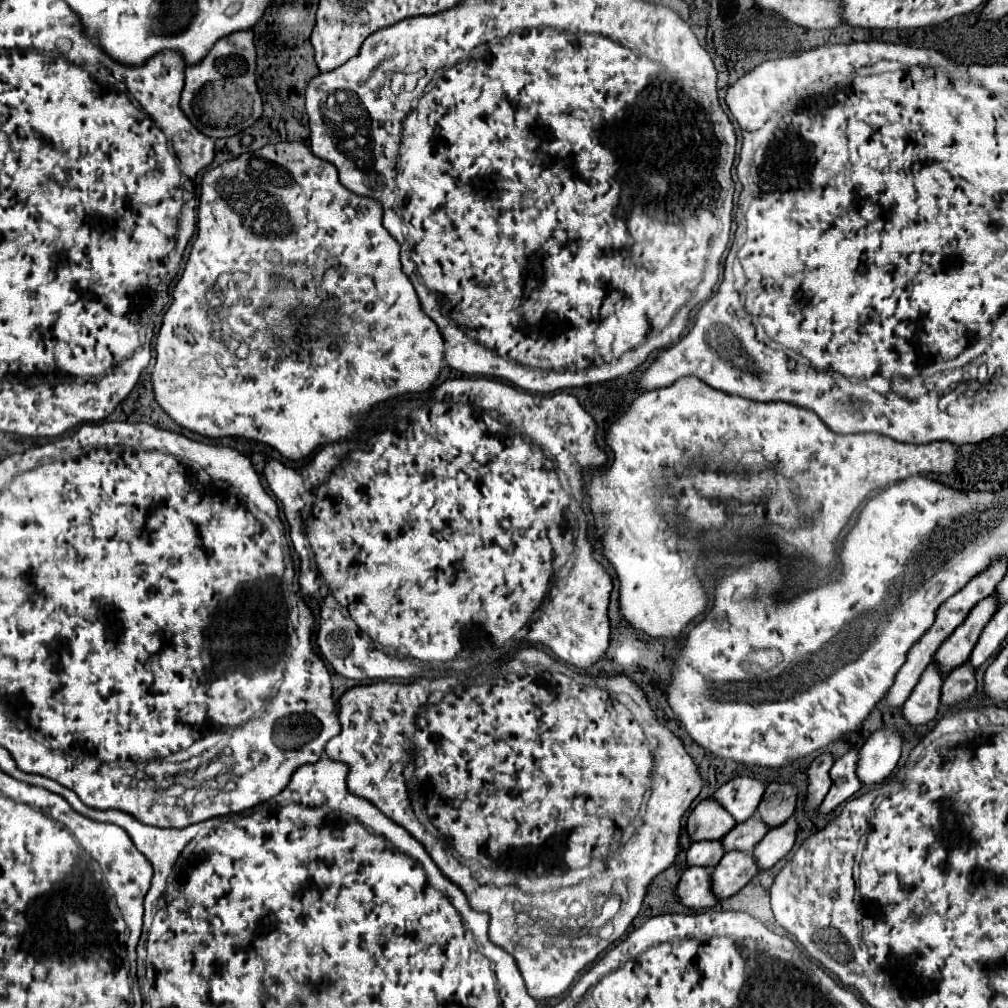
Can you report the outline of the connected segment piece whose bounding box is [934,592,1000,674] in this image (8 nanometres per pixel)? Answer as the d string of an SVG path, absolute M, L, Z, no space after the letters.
M996 592L988 596L986 600L980 600L970 610L968 618L956 628L956 632L948 640L944 640L944 644L938 648L934 656L940 664L942 674L948 674L952 668L964 664L970 658L970 652L980 638L980 632L984 630L988 620L994 616L998 606L1000 606L1000 600Z

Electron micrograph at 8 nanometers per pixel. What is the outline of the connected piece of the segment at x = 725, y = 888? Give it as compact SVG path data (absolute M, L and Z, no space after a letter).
M738 850L726 852L720 864L712 870L714 894L718 896L718 900L736 894L758 874L758 870L760 868L752 852L738 852Z

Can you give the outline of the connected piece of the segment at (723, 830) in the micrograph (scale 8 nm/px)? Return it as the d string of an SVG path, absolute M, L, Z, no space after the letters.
M714 798L702 800L688 816L688 834L692 840L720 840L736 824L736 820L724 812Z

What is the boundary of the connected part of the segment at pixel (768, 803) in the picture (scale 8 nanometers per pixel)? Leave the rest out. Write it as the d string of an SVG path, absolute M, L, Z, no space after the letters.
M772 782L766 788L766 794L758 806L758 816L770 826L778 826L794 814L798 802L798 788L794 784Z

